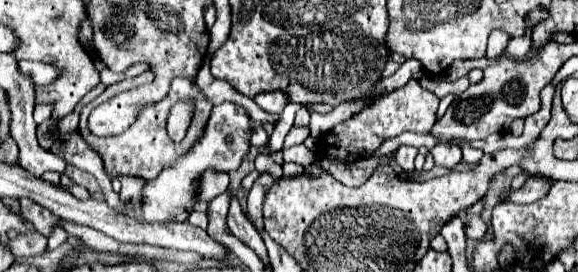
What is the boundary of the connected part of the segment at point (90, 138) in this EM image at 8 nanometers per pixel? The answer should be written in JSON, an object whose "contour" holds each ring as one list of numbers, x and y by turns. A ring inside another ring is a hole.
{"contour":[[144,71,144,73,140,73,140,75,132,77,132,79,124,79,124,81,120,81,120,83,114,83,114,85,106,87,106,91,104,91,98,99,94,99,92,103,88,103,88,105,82,109,82,113,80,113,80,127,78,127,78,129,80,129,80,135,84,137,84,141,86,141,94,151,100,153,100,157,104,159,104,171,106,171,106,175,108,175,110,179,118,179,118,177,126,177,126,175,138,175,138,177,154,179,154,177,158,177,166,167,174,165,180,157,184,157,184,155,188,153,188,149,192,149,192,147,196,145,196,141,202,137,202,133,204,133,204,127,206,127,206,123,208,123,212,105,198,93,198,87,196,87,192,81,188,81,188,79,174,79,174,81,172,81,172,87,170,87,170,93,168,93,162,101,154,103,152,107,142,109,142,111,136,115,136,121,130,125,130,129,124,131,122,135,96,137,96,135,90,133,90,129,88,129,88,115,90,115,90,111,92,111,96,105,108,101,110,97,114,97,114,95,118,95,118,93,122,93,122,91,134,89,134,87,144,85,144,83,150,83,150,81,152,81,152,73,150,73,150,71],[190,99,194,101,194,115,192,115,192,121,190,121,186,139,182,139,180,143,174,143,174,141,168,137,168,131,166,131,168,113,170,113,170,109,172,109,174,103,178,103,178,101,190,101]]}

